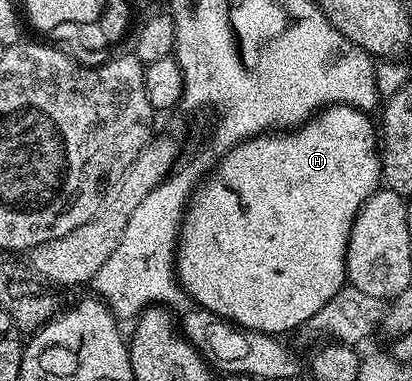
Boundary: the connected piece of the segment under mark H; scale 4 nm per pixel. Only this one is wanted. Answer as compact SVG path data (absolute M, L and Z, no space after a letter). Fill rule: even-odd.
M329 104L312 115L307 122L295 128L284 128L279 132L265 132L247 138L219 155L220 163L208 179L201 181L188 199L186 213L180 225L179 241L176 244L175 274L186 293L201 310L214 312L228 322L243 326L245 330L257 330L263 334L284 336L287 330L303 327L339 290L346 285L346 248L353 220L362 204L381 185L378 126L371 122L369 115L357 106Z

